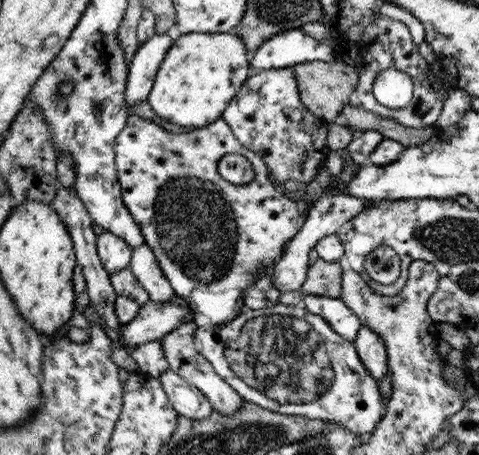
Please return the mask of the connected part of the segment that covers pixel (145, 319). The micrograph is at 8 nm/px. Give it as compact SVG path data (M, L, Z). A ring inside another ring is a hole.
M175 294L168 302L148 300L139 308L138 314L124 323L115 334L126 342L130 349L138 344L159 340L179 324L192 323L193 314L185 299Z

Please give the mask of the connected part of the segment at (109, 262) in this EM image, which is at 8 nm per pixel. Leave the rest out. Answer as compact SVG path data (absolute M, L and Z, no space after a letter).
M104 231L97 237L97 253L106 272L116 274L129 266L133 248L118 235Z

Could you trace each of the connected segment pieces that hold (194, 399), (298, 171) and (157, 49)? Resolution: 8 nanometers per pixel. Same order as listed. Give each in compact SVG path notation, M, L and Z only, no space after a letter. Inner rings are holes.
M169 369L158 379L170 404L178 414L190 420L204 420L210 416L213 406L208 402L208 398L201 394L198 388L186 382L185 378Z
M292 67L273 68L252 73L240 87L236 96L230 100L221 116L232 129L234 136L242 146L258 154L276 179L284 183L287 180L299 180L300 185L314 180L318 170L325 165L328 149L326 133L328 123L310 112L300 100L298 85Z
M156 33L139 45L135 55L131 58L125 86L125 103L130 114L132 114L133 106L147 100L158 67L172 44L174 42L169 35Z

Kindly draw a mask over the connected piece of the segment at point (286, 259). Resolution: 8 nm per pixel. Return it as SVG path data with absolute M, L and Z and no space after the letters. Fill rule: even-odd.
M326 193L322 195L309 208L309 213L306 222L301 226L301 229L296 233L296 236L290 240L285 247L283 255L273 264L271 268L271 277L273 285L281 294L292 292L293 290L301 291L301 286L306 280L310 265L310 250L318 244L318 241L325 236L338 232L338 229L345 222L354 218L359 212L365 209L366 205L371 205L369 199L356 198L350 195Z

